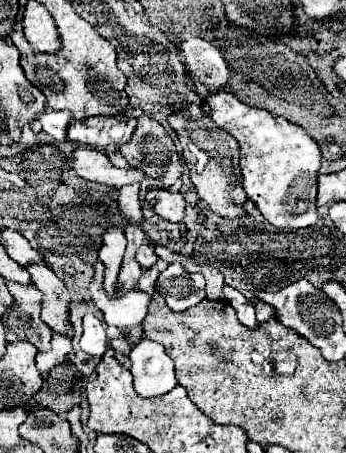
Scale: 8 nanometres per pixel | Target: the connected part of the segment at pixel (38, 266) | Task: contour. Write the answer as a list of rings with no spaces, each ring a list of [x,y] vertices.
[[[30,263],[30,265],[24,265],[24,269],[30,273],[32,285],[44,293],[42,321],[50,327],[52,323],[70,323],[68,321],[70,293],[64,287],[64,283],[54,275],[54,271],[44,263]]]

